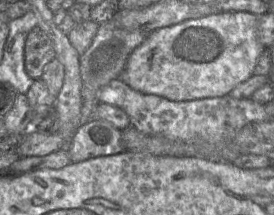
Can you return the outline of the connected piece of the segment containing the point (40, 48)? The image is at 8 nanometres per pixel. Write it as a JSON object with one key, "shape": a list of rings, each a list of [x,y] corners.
{"shape":[[[37,25],[28,34],[25,42],[25,70],[35,79],[40,79],[45,66],[56,56],[51,39]]]}

